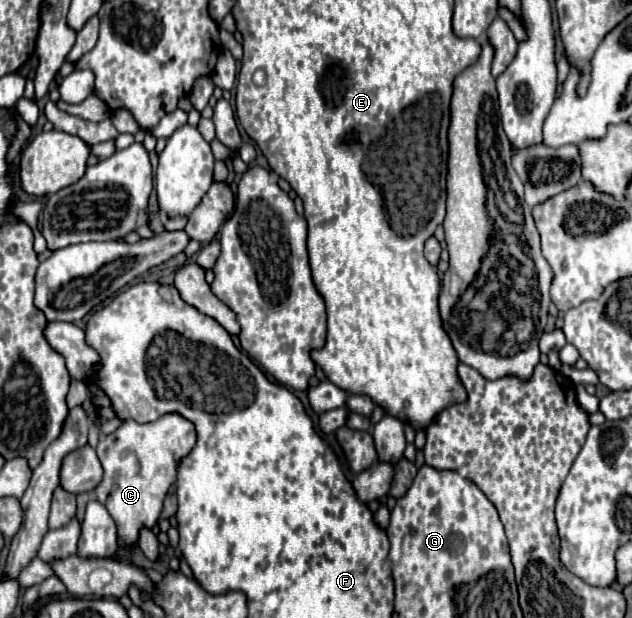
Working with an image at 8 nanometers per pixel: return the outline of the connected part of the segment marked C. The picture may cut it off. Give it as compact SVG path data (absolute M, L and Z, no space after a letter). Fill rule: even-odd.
M175 413L145 425L137 425L137 421L129 419L111 435L99 437L95 451L103 465L103 479L91 493L113 517L121 549L133 549L139 541L139 531L153 529L157 525L167 489L175 483L177 461L185 457L193 445L193 423Z

